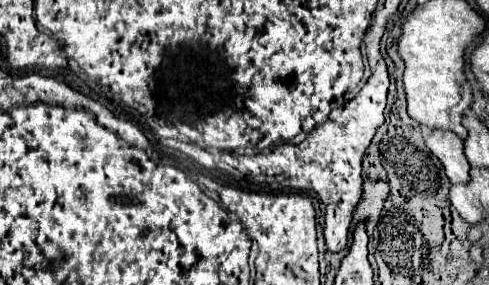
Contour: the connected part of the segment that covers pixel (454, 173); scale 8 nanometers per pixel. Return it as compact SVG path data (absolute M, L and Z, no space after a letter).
M430 130L426 136L428 150L442 162L450 182L466 182L470 164L464 156L464 144L458 134L448 130Z

